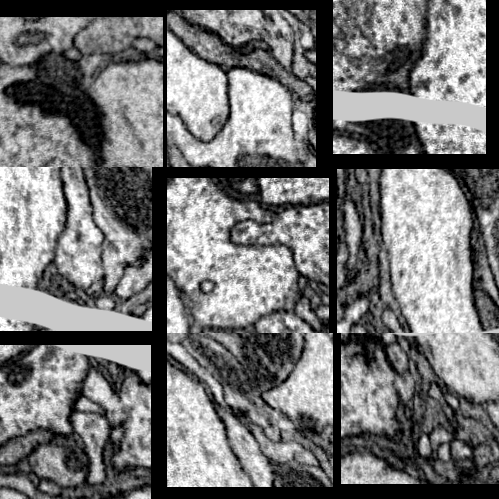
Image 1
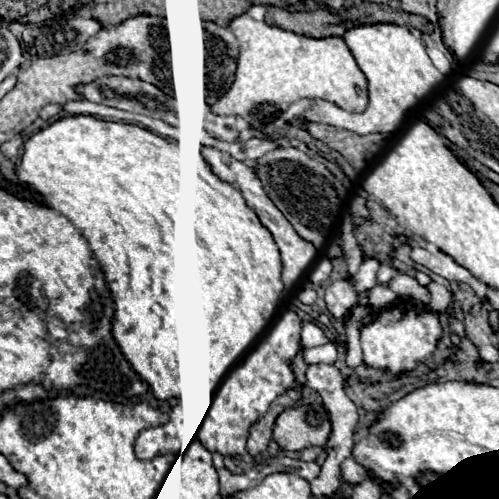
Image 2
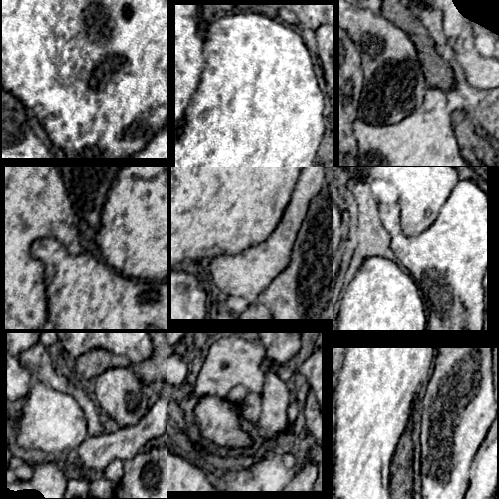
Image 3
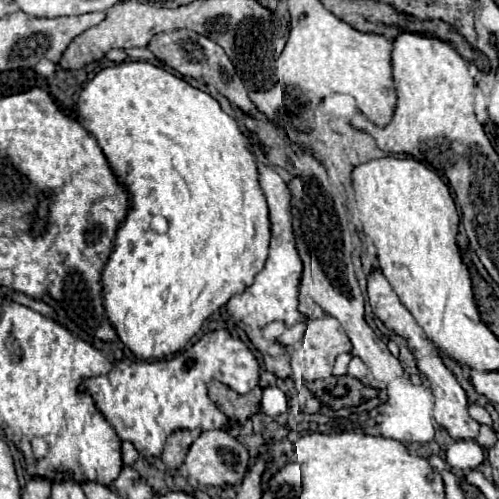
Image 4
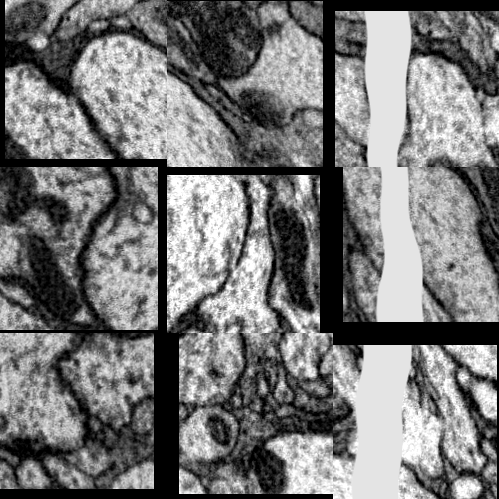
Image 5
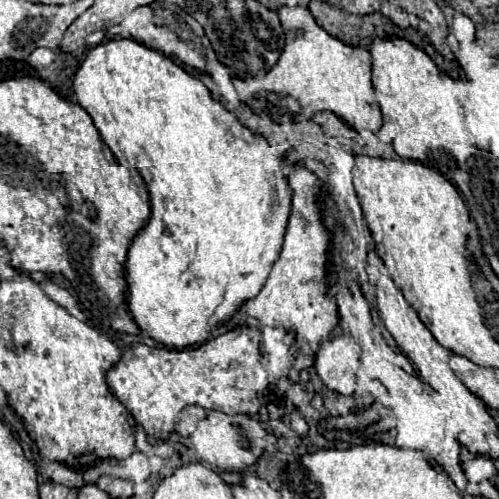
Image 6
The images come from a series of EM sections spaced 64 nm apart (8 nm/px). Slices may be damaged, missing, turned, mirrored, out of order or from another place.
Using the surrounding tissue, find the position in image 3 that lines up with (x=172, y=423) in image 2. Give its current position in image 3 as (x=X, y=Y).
(x=72, y=263)

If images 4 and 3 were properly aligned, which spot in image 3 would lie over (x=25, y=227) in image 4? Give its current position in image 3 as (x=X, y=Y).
(x=90, y=80)

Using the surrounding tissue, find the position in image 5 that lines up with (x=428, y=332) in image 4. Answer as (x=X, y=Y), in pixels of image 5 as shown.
(x=445, y=350)

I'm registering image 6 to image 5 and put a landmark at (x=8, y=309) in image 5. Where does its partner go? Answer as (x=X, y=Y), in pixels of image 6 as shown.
(x=43, y=305)

